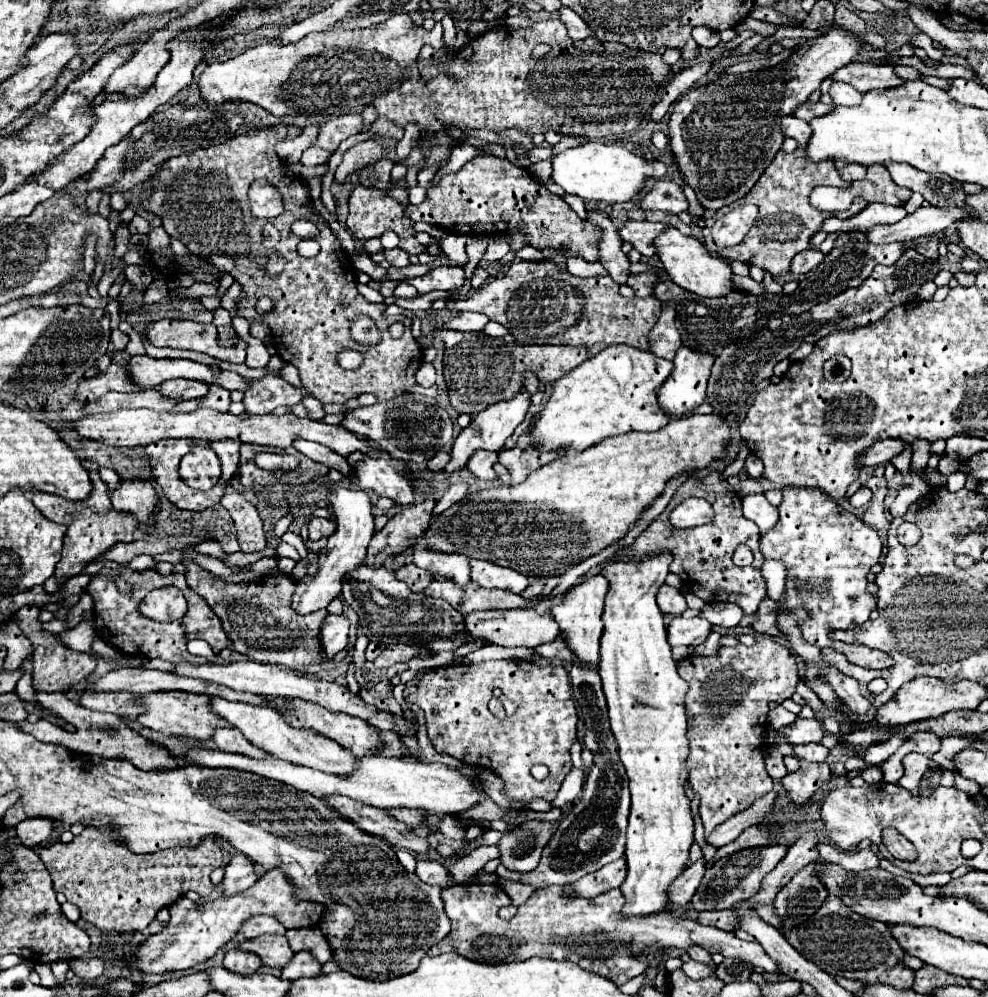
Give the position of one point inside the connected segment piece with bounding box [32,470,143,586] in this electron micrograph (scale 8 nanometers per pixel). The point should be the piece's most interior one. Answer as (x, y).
(92, 526)

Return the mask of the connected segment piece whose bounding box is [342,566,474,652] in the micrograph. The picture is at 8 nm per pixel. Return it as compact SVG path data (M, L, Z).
M358 566L358 570L352 572L352 578L346 578L342 588L344 602L354 608L354 612L360 618L362 634L366 634L374 642L382 644L408 644L408 646L426 646L434 652L444 650L456 650L458 646L466 642L474 642L466 632L462 632L462 642L456 642L454 638L442 638L442 624L444 614L448 614L454 624L464 630L464 618L454 610L446 600L430 598L426 594L414 594L404 582L396 580L394 572L382 568L368 568Z

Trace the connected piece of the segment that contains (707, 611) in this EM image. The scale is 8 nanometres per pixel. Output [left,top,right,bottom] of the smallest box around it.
[700,602,744,628]

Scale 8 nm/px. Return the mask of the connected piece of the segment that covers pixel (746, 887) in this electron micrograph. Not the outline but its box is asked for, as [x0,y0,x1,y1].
[690,846,786,912]

